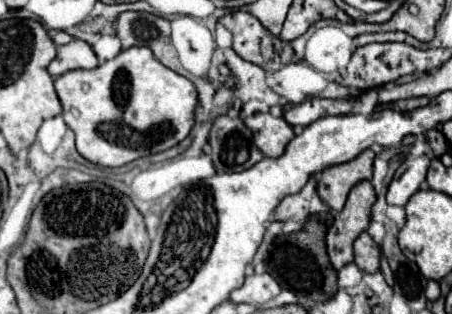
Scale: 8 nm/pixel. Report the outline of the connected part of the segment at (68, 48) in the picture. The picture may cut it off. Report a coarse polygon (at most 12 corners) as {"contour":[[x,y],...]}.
{"contour":[[83,39],[57,49],[51,77],[71,69],[93,69],[99,59]]}

